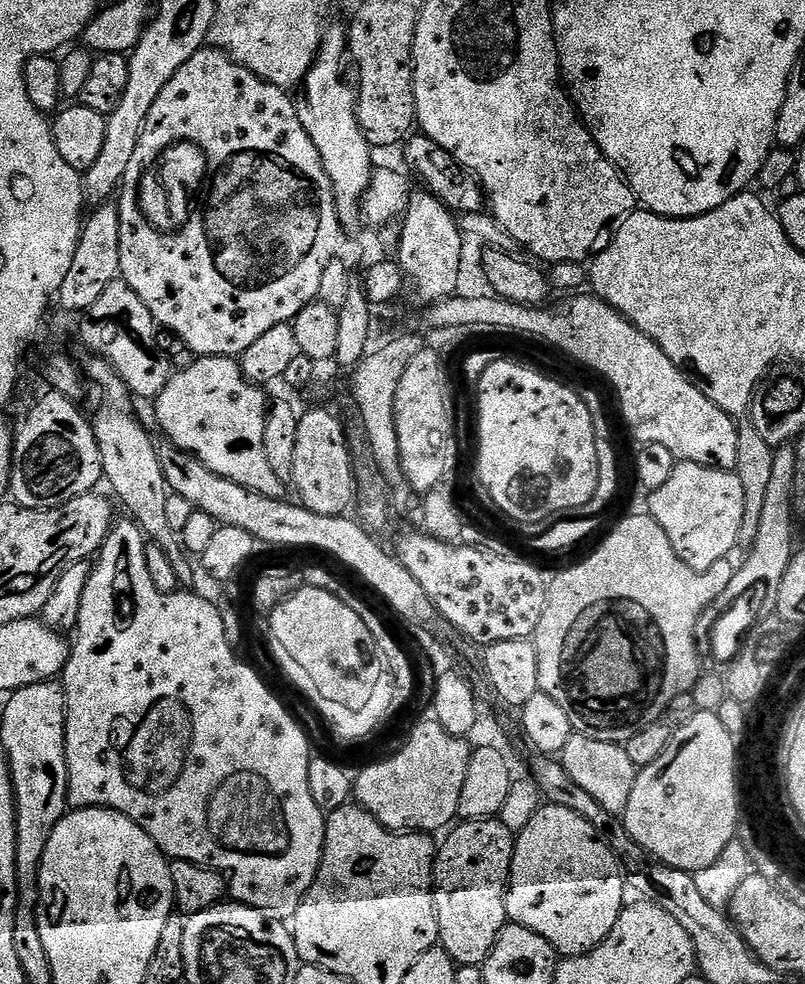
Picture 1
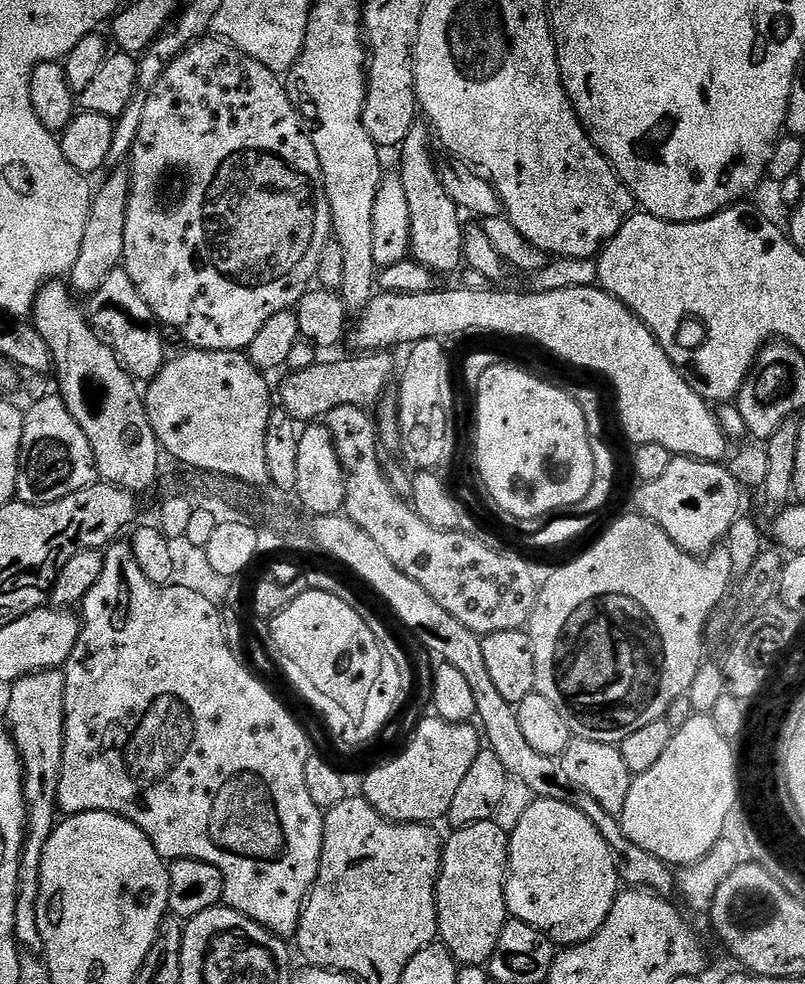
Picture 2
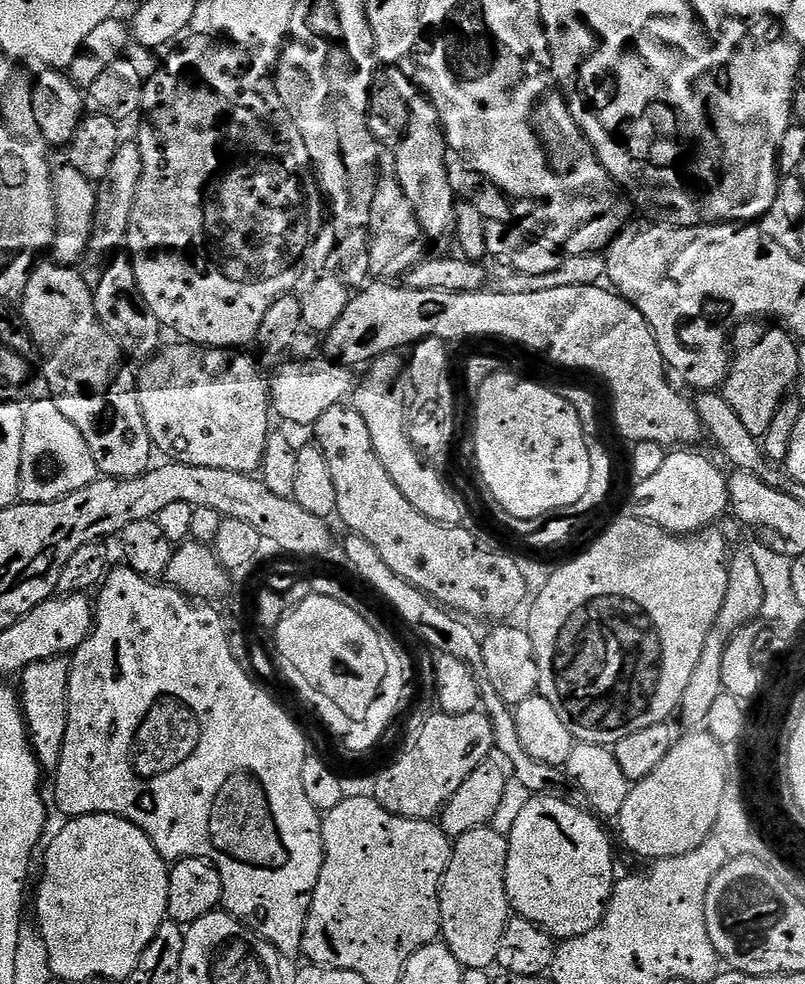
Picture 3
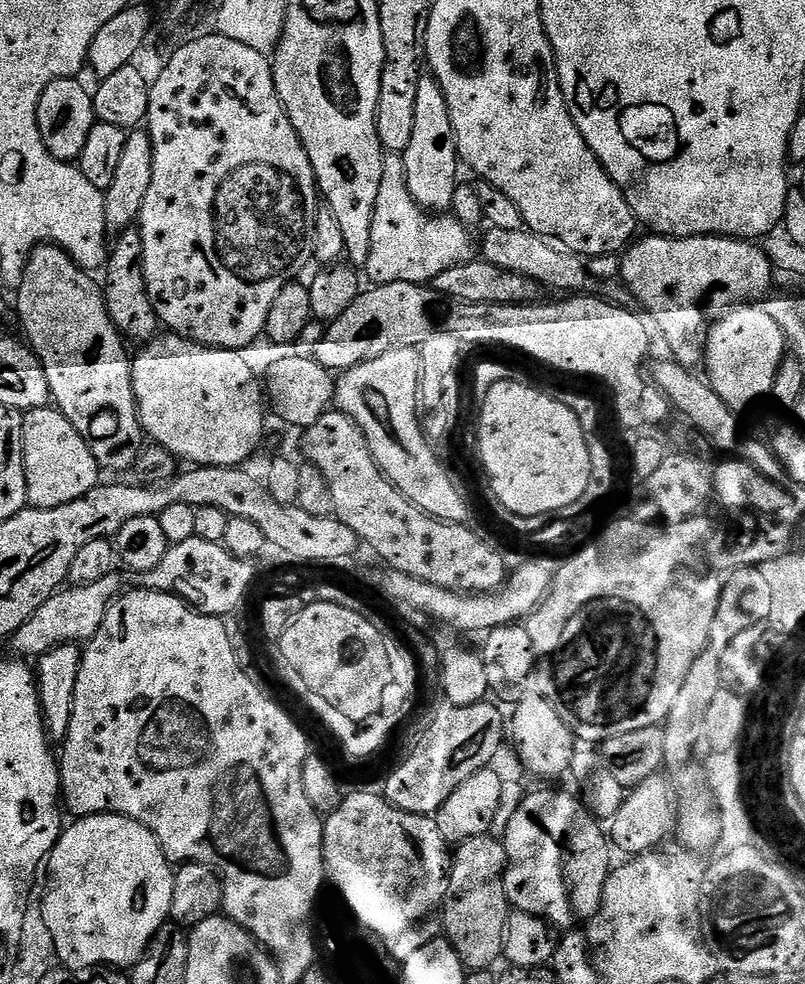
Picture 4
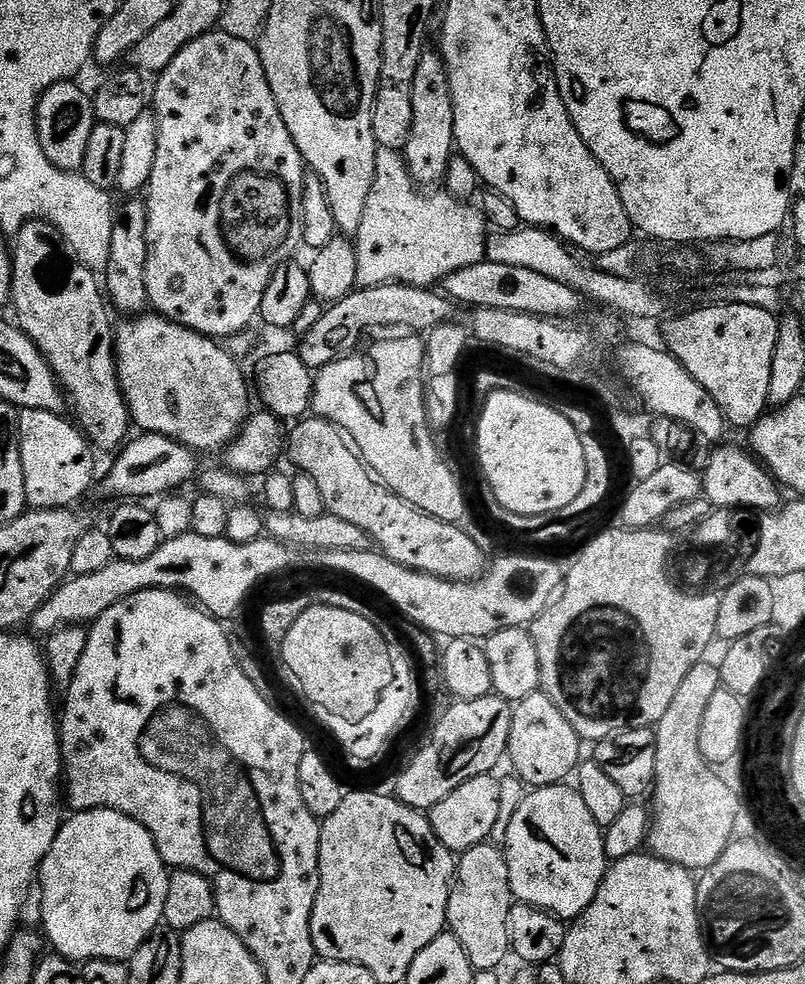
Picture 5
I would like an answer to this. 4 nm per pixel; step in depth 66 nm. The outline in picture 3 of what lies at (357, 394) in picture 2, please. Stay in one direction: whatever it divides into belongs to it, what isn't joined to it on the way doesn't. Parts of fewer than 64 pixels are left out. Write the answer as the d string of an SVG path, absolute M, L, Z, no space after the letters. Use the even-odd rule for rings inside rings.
M327 358L292 360L270 376L270 408L292 424L315 426L318 418L334 406L344 404L354 391L353 369Z

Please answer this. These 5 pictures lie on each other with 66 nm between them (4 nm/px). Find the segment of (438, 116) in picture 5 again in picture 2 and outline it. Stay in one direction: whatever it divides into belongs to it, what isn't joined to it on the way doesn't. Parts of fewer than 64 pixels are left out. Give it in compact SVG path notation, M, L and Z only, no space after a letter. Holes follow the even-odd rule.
M417 122L406 134L404 143L399 149L400 169L398 175L402 182L402 190L406 190L406 206L410 206L410 249L411 259L417 260L432 272L456 272L462 268L464 261L464 230L460 224L461 209L446 194L440 181L440 169L437 161L432 161L432 152L428 147L434 144L427 123Z

